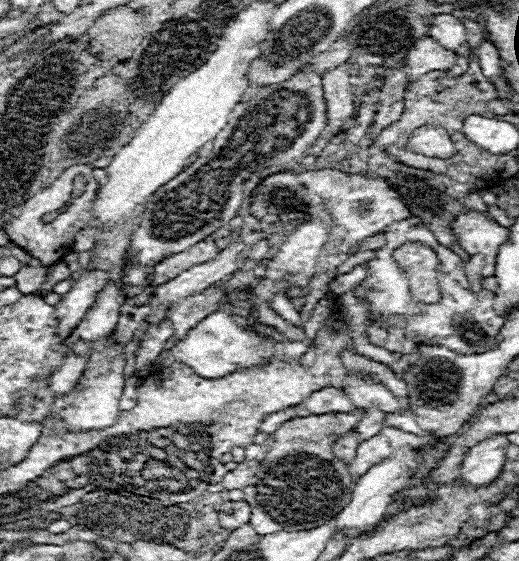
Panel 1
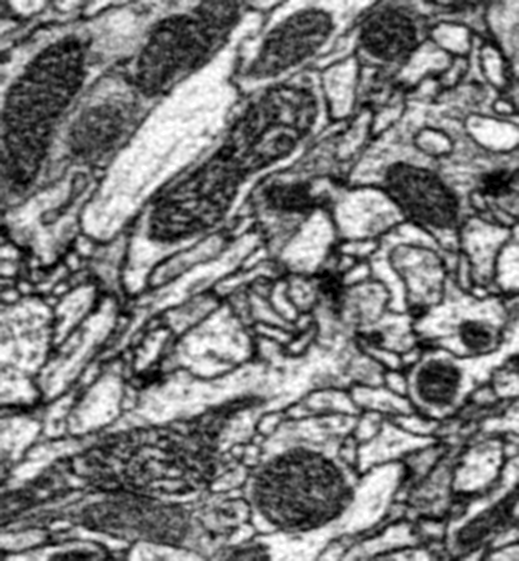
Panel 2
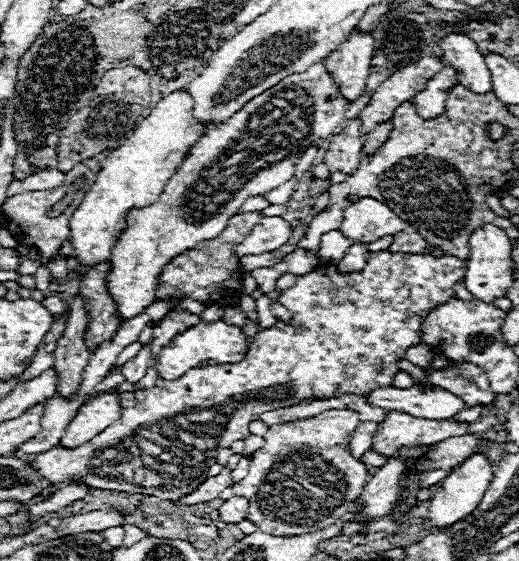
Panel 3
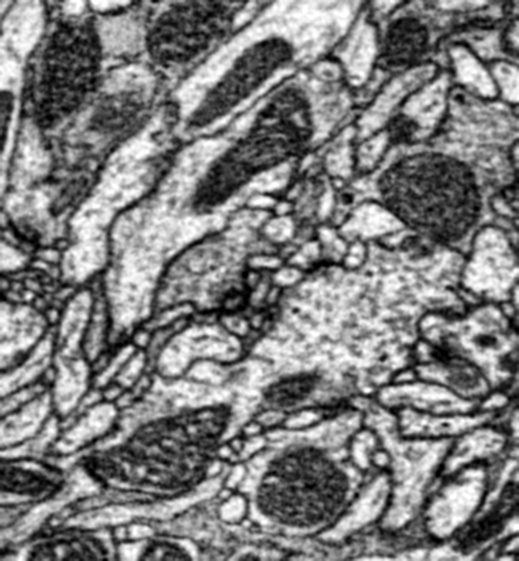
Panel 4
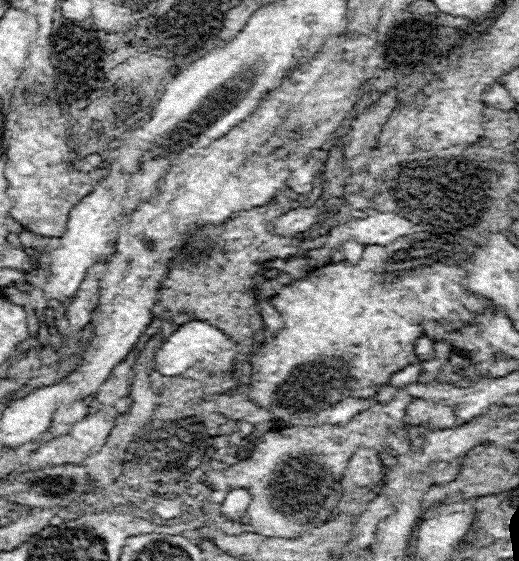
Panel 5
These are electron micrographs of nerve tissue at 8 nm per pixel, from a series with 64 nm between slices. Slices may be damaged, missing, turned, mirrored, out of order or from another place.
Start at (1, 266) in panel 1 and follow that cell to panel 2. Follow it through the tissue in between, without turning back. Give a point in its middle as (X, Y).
(8, 269)

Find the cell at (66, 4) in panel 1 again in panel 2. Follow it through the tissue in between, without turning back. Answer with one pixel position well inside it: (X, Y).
(65, 2)

